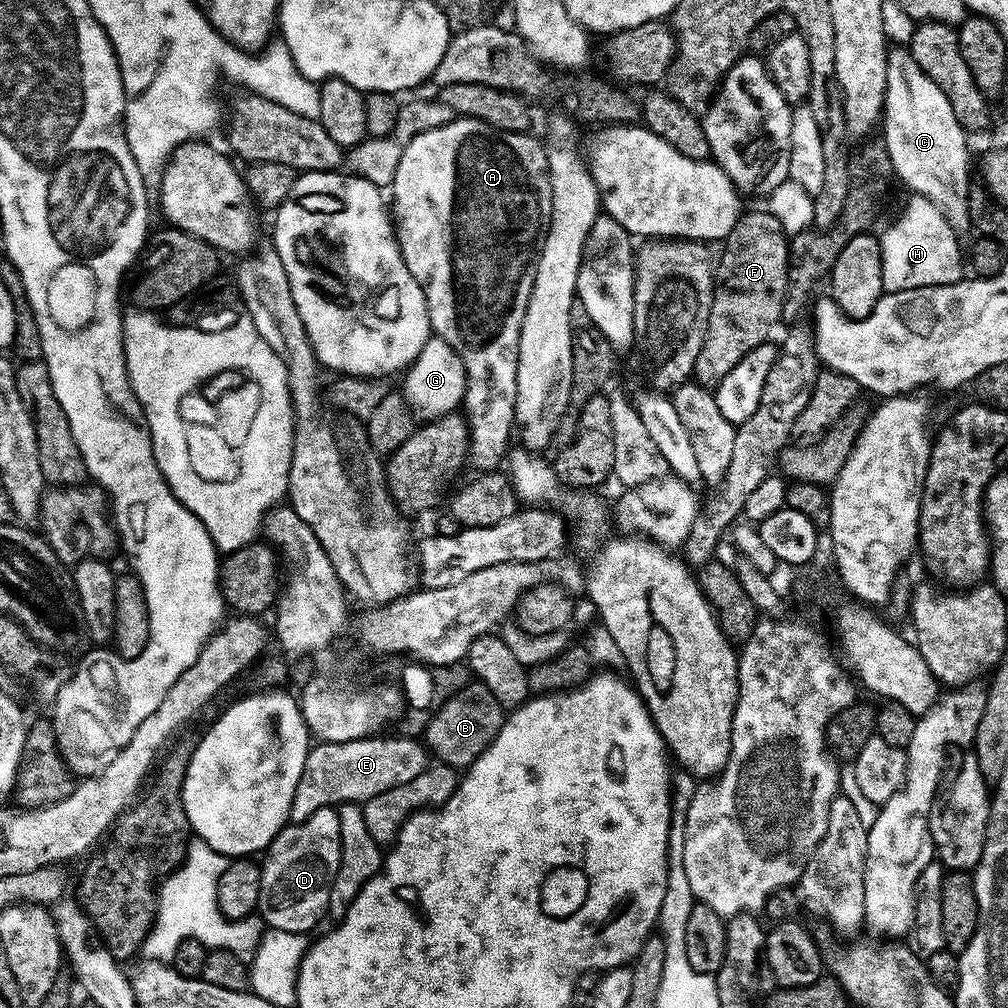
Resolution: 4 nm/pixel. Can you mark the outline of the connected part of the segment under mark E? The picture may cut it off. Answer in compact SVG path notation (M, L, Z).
M370 734L361 740L337 744L320 742L309 747L302 778L294 790L291 823L300 824L323 808L369 800L374 794L394 790L394 786L418 778L418 774L428 769L430 753L419 739L403 734L388 735Z

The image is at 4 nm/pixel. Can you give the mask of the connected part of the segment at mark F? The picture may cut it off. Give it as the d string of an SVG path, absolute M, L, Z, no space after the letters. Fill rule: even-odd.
M767 210L745 211L727 236L724 253L714 268L708 329L692 367L694 380L702 387L717 388L750 350L771 337L772 327L781 323L782 306L788 297L788 241L782 222Z

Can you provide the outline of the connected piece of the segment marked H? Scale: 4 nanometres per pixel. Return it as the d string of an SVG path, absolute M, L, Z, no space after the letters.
M915 194L907 197L904 213L885 230L879 233L884 271L884 291L905 292L907 288L953 284L961 279L960 240L957 229L953 228L938 210L934 202Z

